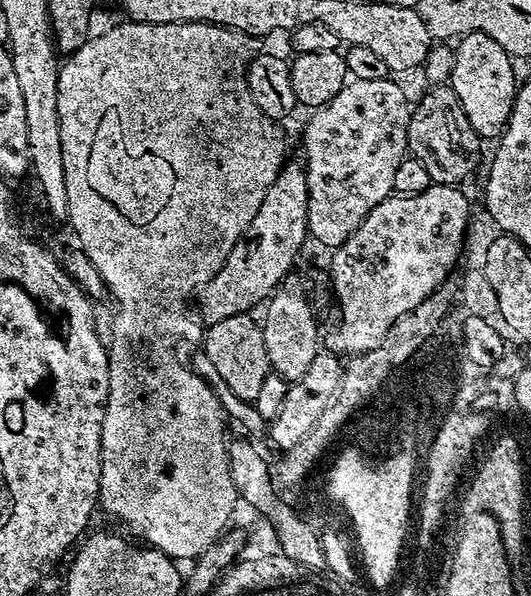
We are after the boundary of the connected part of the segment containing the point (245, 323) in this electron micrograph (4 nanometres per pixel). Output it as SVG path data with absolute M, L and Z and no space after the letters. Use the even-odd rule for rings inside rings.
M251 313L226 316L226 320L218 320L207 327L204 334L202 351L210 358L215 369L226 380L228 388L244 402L255 403L262 382L270 372L264 332L259 321L252 319Z

